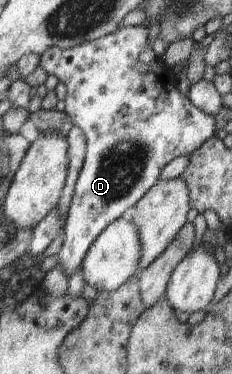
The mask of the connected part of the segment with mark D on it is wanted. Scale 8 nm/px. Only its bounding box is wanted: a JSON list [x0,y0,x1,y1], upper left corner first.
[40,26,215,278]

